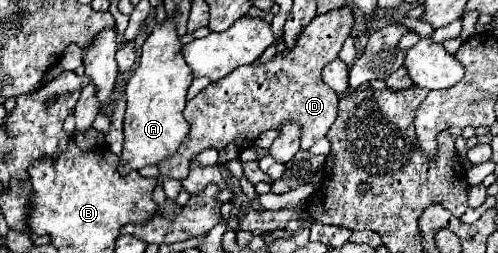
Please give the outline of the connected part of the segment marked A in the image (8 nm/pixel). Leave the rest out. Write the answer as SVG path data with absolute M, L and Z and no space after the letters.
M171 20L157 24L141 48L141 62L125 88L125 142L119 174L129 174L131 170L141 170L145 166L163 162L177 152L183 138L189 134L189 122L185 122L183 118L183 108L185 94L189 90L189 84L193 82L193 74L179 50L179 36Z

